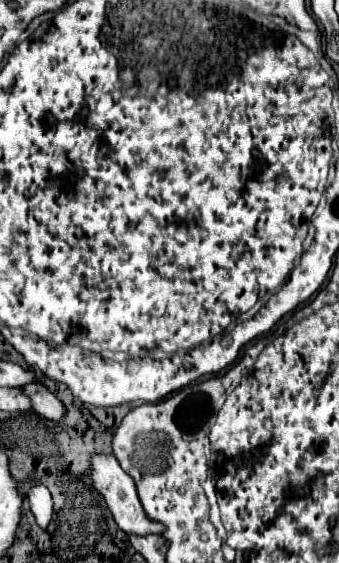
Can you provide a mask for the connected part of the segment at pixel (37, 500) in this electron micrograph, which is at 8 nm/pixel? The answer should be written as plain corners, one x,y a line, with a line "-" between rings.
41,484
33,486
29,492
29,504
31,504
31,512
33,512
39,528
45,530
53,516
53,500
51,500
49,490

